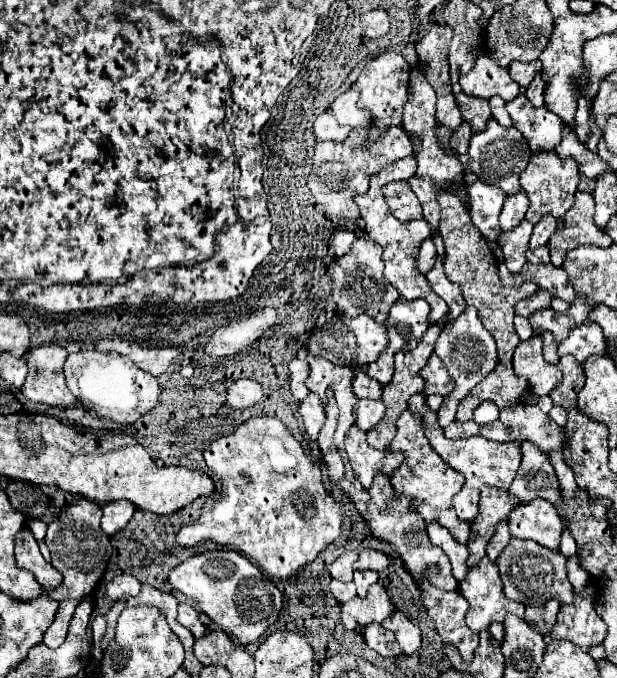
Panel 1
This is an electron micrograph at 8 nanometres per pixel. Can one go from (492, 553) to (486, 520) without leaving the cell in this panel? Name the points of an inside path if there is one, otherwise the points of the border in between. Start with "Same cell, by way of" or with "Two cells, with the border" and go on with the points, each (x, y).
Two cells, with the border (486, 556), (485, 549), (488, 545), (488, 542), (490, 541), (490, 538), (495, 534), (496, 526), (499, 525), (500, 522), (507, 521)

